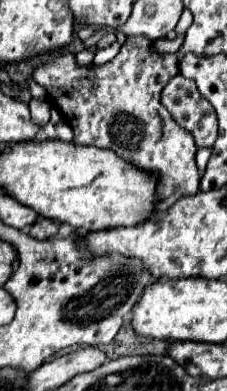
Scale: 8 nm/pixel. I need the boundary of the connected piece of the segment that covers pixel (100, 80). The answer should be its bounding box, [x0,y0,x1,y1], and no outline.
[33,36,201,200]

